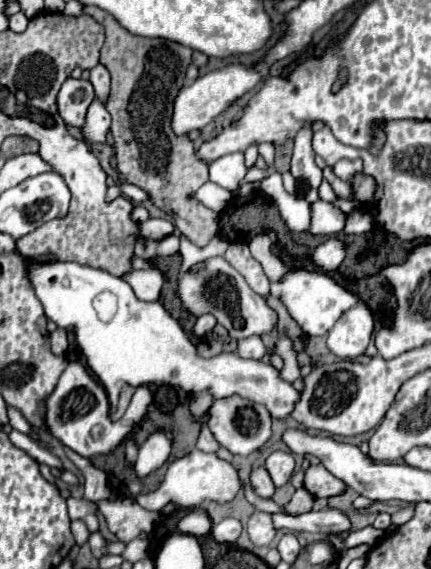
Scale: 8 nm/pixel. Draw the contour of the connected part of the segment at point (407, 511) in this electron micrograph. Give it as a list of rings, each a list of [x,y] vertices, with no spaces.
[[[408,504],[405,508],[399,510],[399,512],[396,512],[391,516],[392,523],[397,524],[397,526],[405,524],[407,520],[410,520],[413,517],[414,509],[414,504]]]

